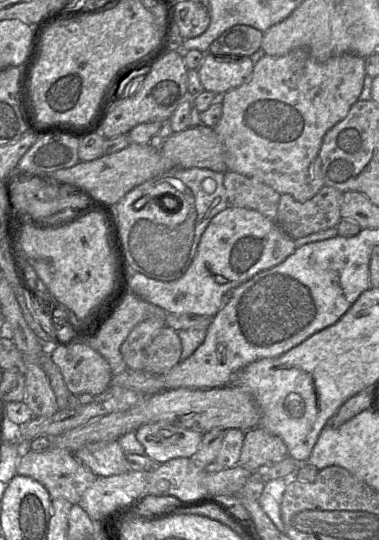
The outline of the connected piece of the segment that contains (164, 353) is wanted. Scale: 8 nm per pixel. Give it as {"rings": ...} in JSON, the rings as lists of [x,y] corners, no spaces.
{"rings":[[[164,326],[145,351],[143,372],[163,374],[180,362],[181,341],[177,332]]]}

